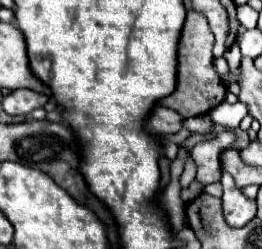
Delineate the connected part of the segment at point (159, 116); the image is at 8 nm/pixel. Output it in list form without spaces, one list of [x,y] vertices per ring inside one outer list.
[[[158,106],[158,108],[152,110],[150,118],[146,120],[146,130],[160,134],[160,136],[168,136],[168,134],[180,132],[182,122],[184,122],[184,118],[178,112],[172,112],[164,106]]]

